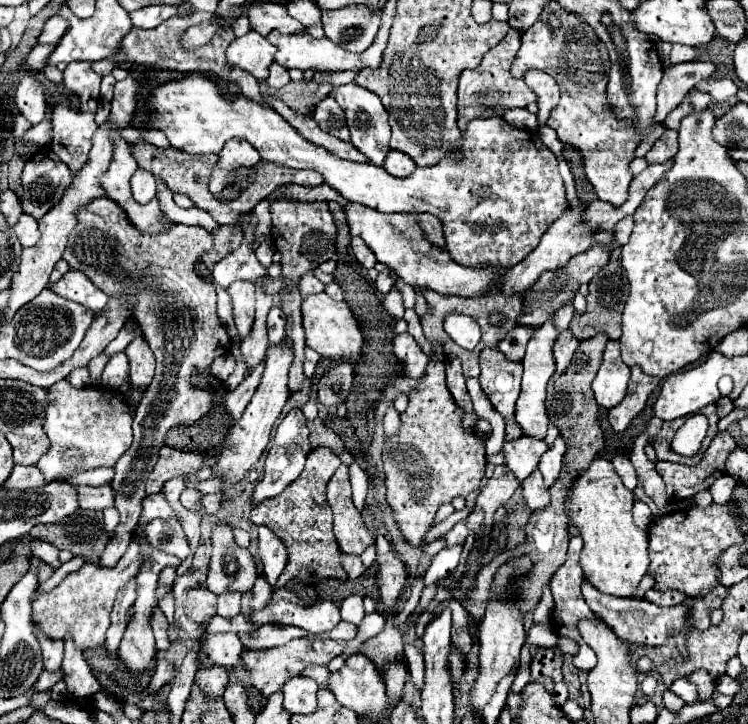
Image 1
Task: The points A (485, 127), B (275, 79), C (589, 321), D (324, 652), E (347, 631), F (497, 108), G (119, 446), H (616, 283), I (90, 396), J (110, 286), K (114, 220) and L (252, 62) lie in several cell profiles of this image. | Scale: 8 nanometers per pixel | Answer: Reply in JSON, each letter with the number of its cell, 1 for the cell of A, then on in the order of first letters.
{"A":1,"B":2,"C":3,"D":4,"E":5,"F":6,"G":7,"H":3,"I":7,"J":8,"K":8,"L":9}

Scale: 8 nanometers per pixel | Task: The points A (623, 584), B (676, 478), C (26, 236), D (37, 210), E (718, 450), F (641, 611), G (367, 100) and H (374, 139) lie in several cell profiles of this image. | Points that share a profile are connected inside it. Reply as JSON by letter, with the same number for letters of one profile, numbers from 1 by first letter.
{"A":1,"B":2,"C":3,"D":4,"E":2,"F":5,"G":6,"H":6}

